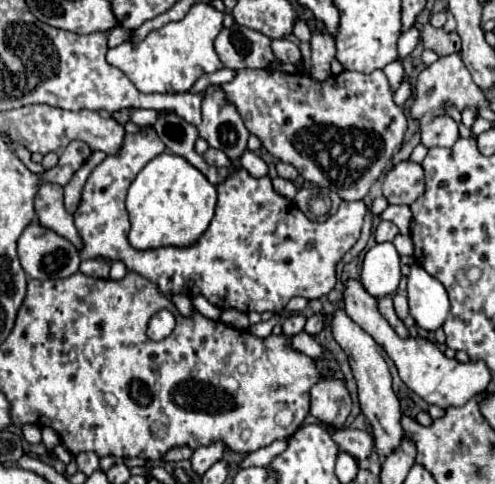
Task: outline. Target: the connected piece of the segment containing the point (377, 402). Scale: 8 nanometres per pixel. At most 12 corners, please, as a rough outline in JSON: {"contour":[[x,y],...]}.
{"contour":[[343,308],[331,334],[345,350],[375,452],[401,442],[399,398],[379,344]]}

